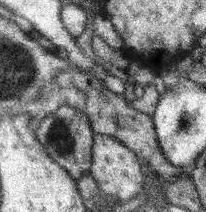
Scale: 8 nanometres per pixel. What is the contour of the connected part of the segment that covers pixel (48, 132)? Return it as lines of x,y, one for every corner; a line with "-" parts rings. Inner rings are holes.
72,107
59,109
38,122
35,131
44,151
51,157
53,162
62,166
73,180
79,180
83,174
90,172
93,135
95,132
83,112

